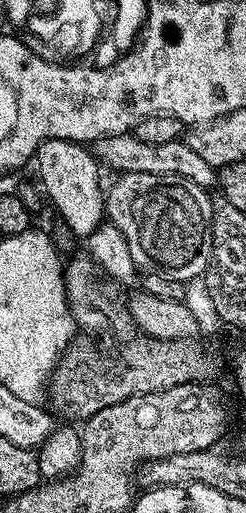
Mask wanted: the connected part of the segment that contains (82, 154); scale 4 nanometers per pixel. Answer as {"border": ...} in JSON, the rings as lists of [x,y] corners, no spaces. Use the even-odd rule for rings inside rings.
{"border":[[[48,140],[38,146],[35,157],[37,172],[41,175],[39,184],[48,203],[49,200],[53,203],[62,222],[81,238],[89,237],[107,216],[103,184],[101,188],[102,169],[96,155],[85,148],[88,147],[76,140]]]}

